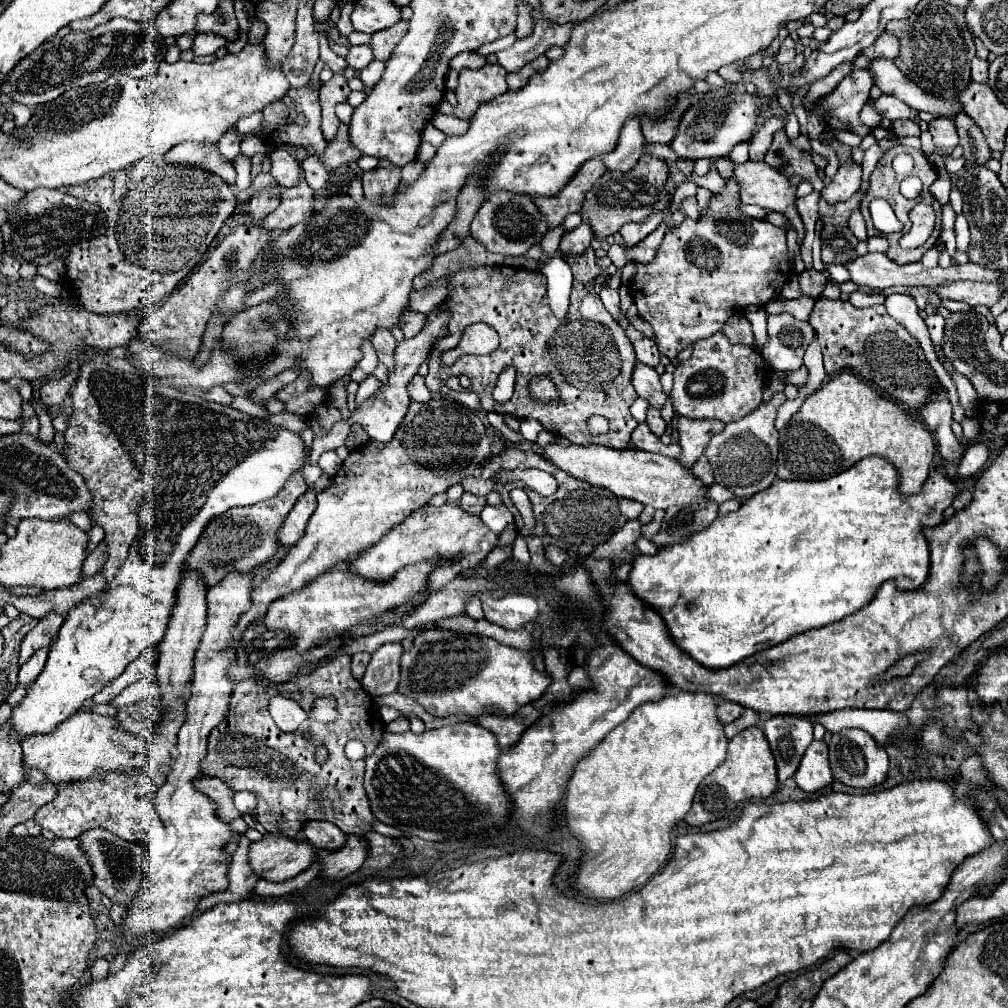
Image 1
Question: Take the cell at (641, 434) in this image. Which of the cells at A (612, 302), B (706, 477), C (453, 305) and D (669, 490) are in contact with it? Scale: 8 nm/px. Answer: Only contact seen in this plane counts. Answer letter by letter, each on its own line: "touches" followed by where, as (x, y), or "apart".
A: apart
B: apart
C: touches (631, 434)
D: touches (653, 452)

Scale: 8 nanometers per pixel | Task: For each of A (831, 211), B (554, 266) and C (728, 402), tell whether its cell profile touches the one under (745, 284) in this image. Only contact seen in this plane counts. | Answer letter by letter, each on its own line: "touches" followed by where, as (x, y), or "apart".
A: apart
B: apart
C: touches (706, 336)

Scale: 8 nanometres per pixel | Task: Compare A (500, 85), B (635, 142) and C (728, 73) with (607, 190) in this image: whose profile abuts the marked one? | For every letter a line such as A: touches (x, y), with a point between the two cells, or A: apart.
A: apart
B: touches (629, 169)
C: apart

